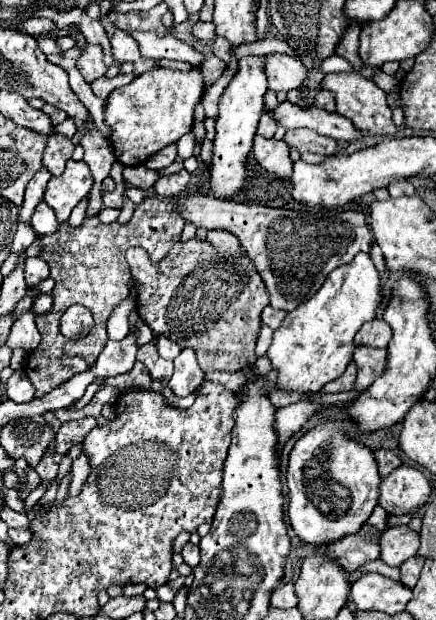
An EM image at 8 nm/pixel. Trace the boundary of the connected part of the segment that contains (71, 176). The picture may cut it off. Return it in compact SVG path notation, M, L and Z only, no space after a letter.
M69 161L63 175L51 177L45 189L45 203L55 211L59 223L69 219L71 209L91 191L93 177L87 163Z

